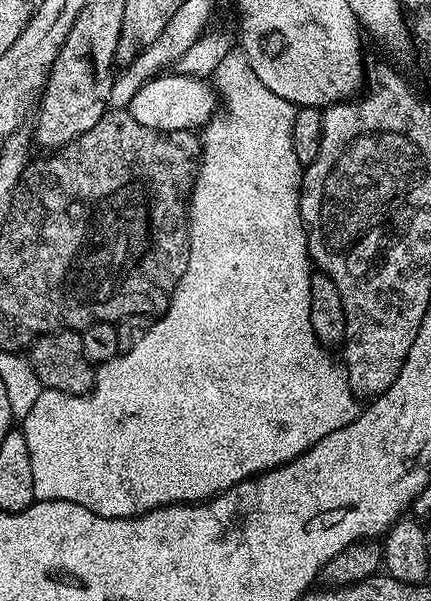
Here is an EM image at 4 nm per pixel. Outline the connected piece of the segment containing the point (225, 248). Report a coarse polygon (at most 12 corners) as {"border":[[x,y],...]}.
{"border":[[232,50],[171,305],[44,388],[38,499],[212,500],[361,404],[309,322],[296,105]]}

